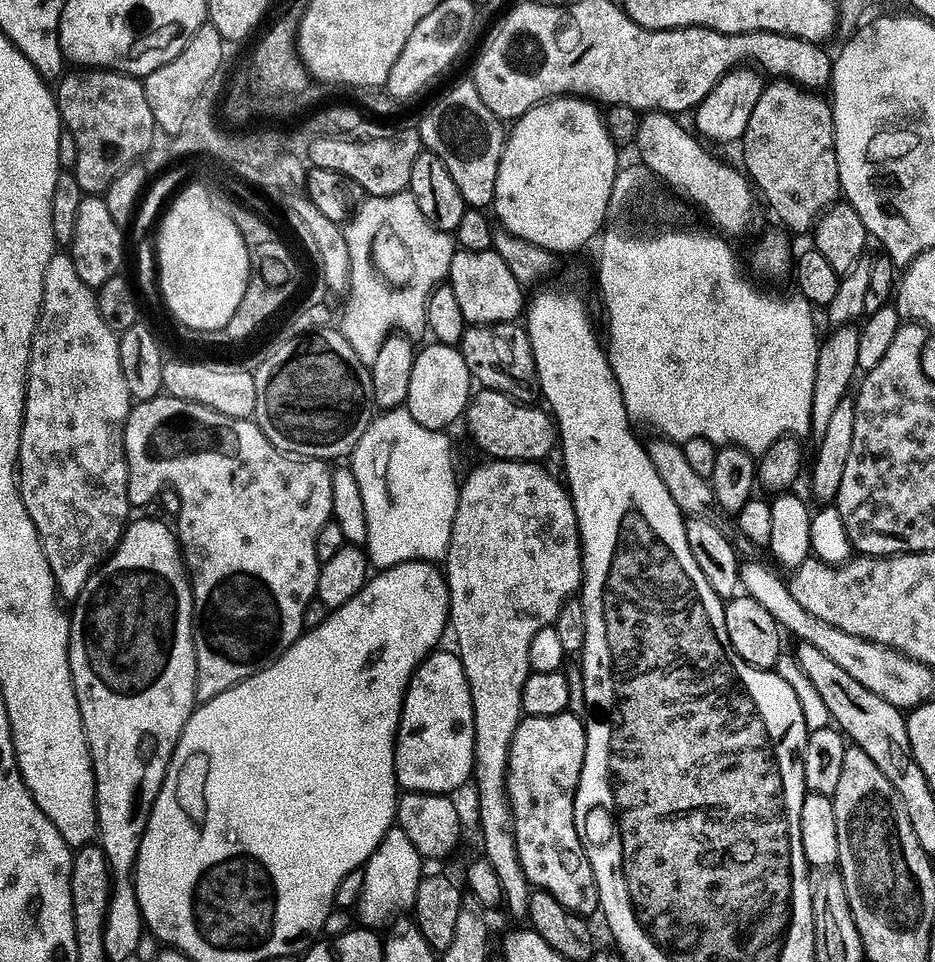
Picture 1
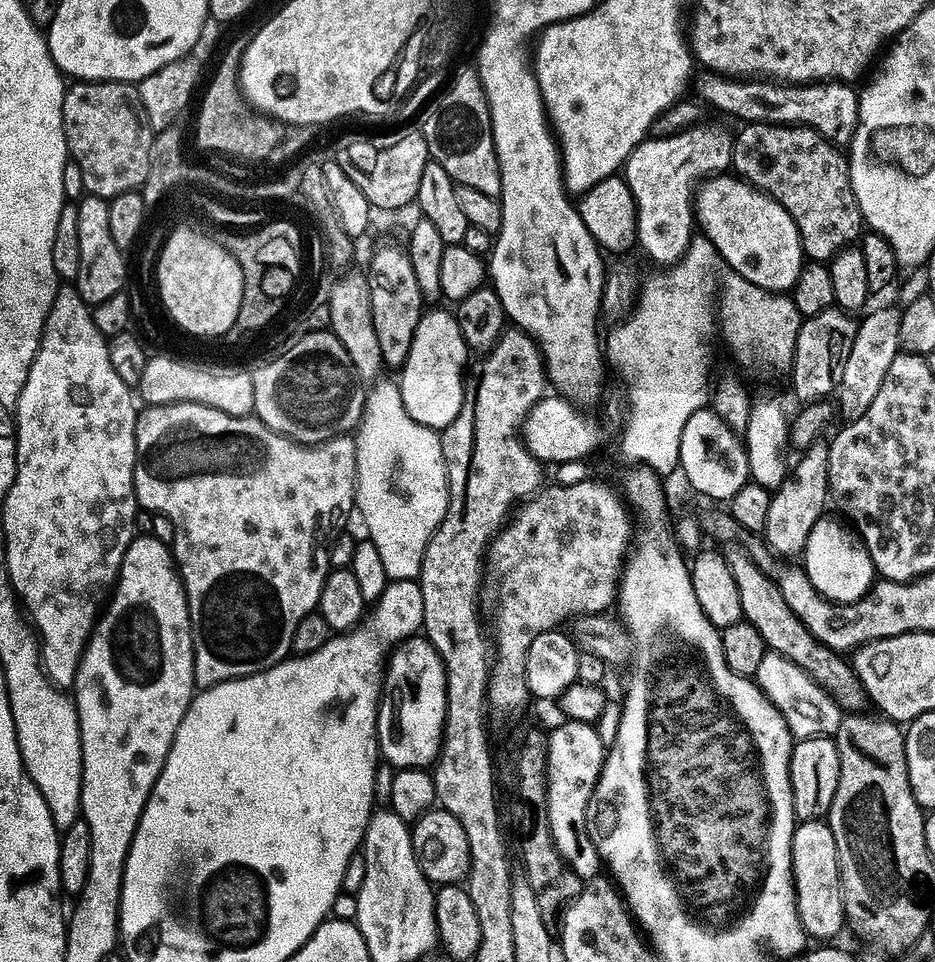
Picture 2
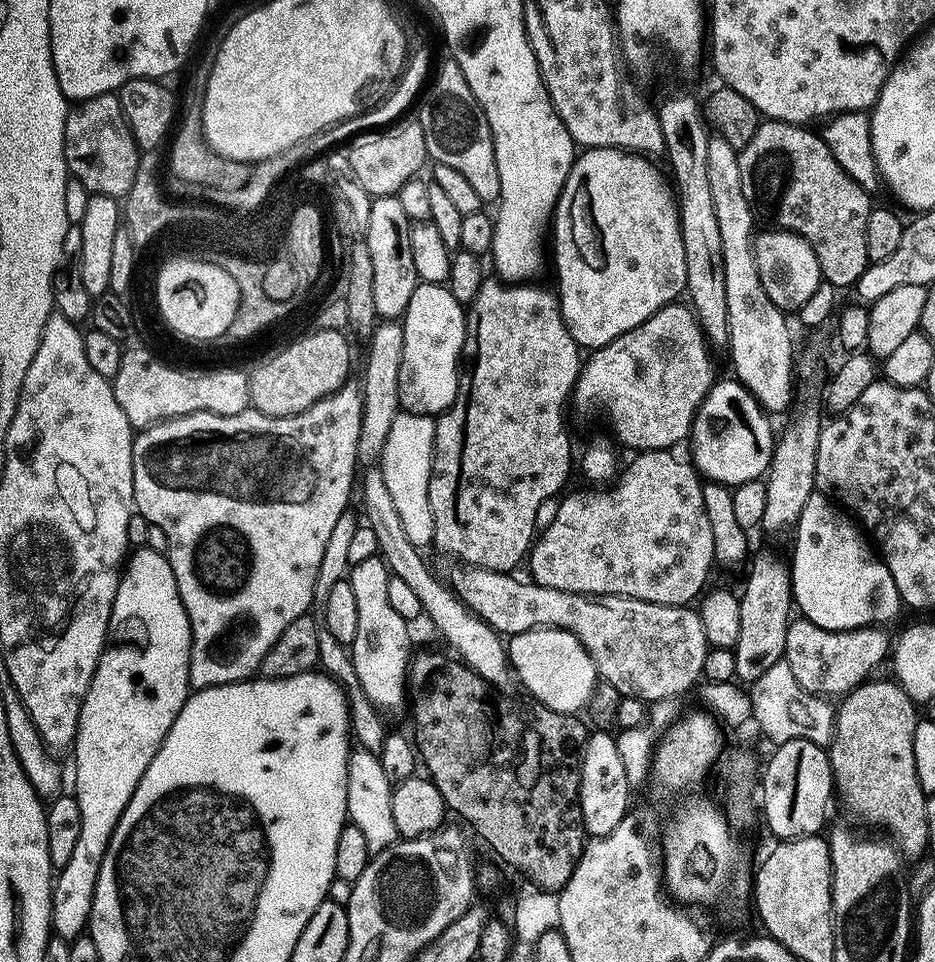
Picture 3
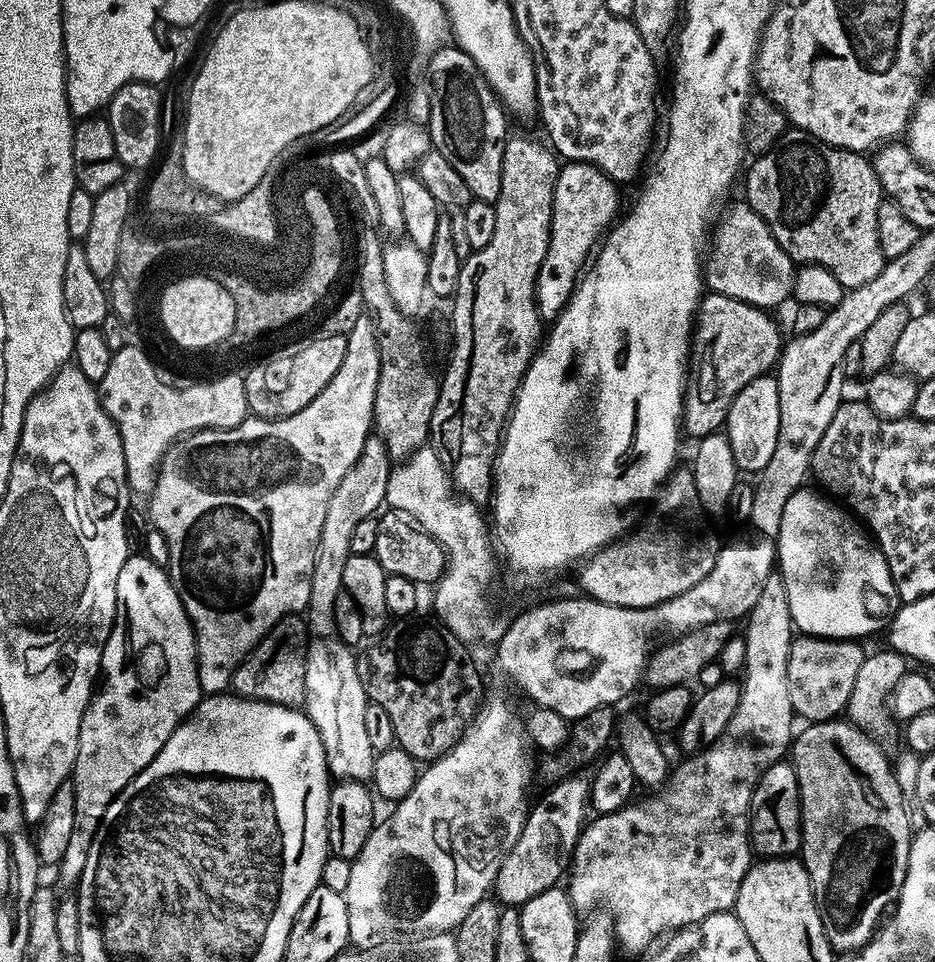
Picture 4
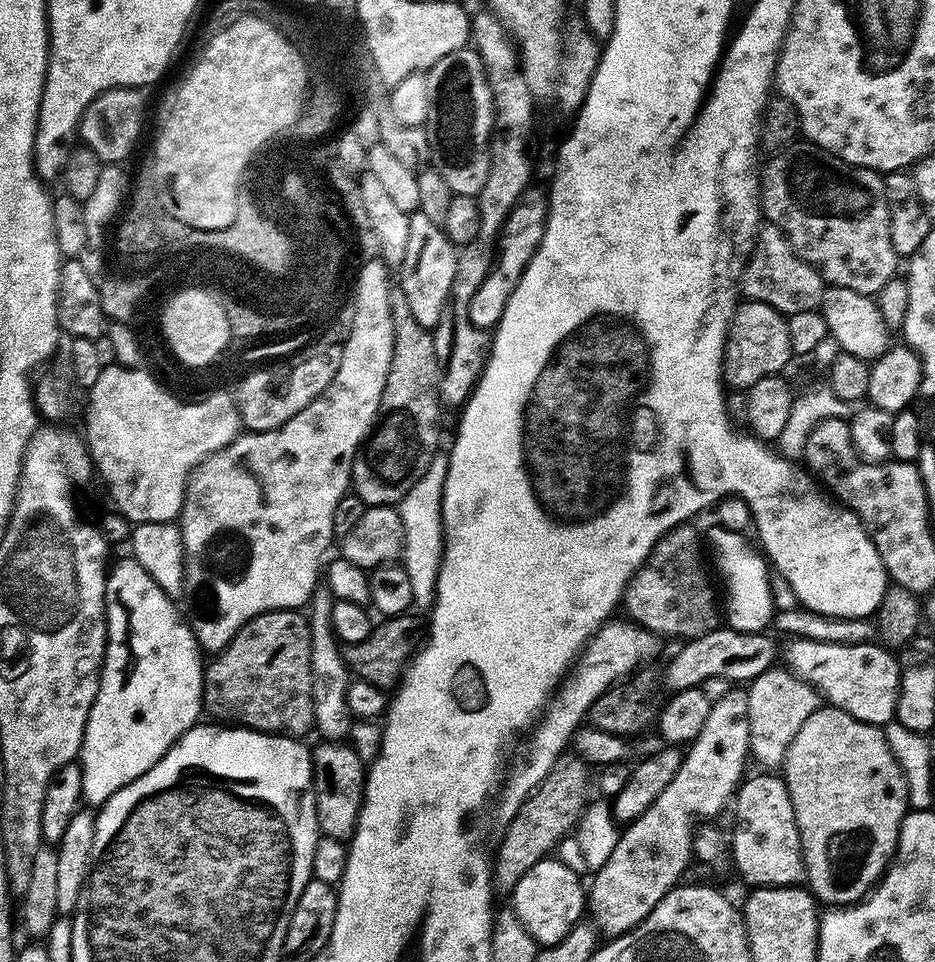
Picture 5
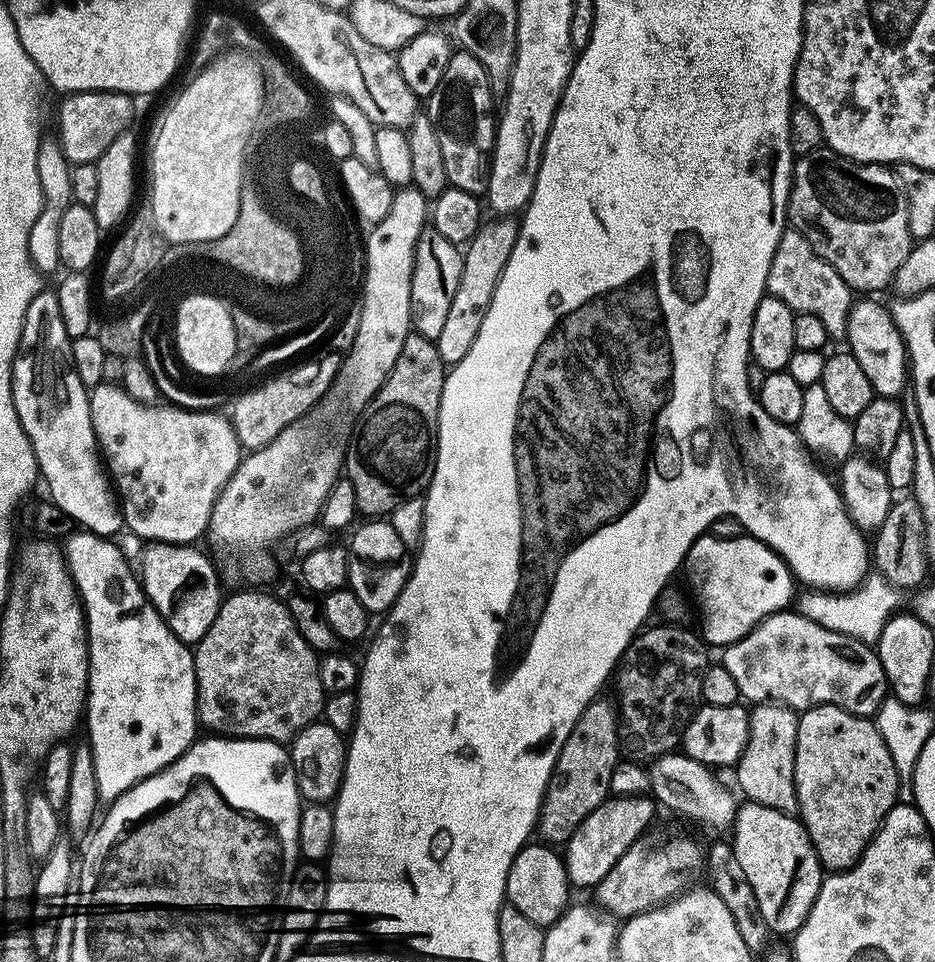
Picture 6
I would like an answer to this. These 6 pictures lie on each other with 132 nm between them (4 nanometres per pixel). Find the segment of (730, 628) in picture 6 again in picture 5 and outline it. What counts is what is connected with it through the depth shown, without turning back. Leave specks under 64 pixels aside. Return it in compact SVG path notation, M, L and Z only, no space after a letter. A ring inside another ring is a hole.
M719 526L713 529L713 532L706 536L706 544L707 547L708 544L712 547L716 568L720 571L721 578L724 579L724 592L728 595L727 627L736 632L763 633L773 623L774 617L769 582L770 570L766 565L765 557L758 551L757 545L749 541L742 532L731 532Z

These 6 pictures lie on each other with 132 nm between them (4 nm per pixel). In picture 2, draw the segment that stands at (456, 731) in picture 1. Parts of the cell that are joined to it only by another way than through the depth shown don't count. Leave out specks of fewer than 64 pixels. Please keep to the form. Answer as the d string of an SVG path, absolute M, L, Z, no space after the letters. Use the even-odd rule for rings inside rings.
M413 638L399 645L390 657L386 673L384 695L380 706L380 723L378 739L380 754L385 761L389 760L396 770L428 770L437 763L444 751L444 732L448 729L448 675L446 666L426 638Z

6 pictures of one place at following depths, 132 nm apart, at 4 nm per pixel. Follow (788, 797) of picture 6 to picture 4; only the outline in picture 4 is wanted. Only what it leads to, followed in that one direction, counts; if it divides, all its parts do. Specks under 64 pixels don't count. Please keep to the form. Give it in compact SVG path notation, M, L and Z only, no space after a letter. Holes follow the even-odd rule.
M815 636L797 639L788 655L788 693L792 711L804 722L832 722L845 711L858 678L856 652L861 645L847 640L822 640Z

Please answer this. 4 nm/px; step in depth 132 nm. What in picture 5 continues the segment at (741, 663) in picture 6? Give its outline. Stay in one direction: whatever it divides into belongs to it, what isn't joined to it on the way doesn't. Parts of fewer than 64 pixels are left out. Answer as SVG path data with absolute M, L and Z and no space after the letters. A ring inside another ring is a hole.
M793 639L788 648L787 667L812 685L831 707L840 708L854 719L876 727L895 721L901 688L899 659L878 644L820 644L818 641Z

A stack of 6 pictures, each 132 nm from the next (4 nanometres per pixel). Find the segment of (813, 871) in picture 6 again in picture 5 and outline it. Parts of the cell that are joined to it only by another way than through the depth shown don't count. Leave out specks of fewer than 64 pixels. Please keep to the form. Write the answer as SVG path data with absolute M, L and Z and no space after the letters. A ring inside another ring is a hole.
M764 775L768 776L745 779L736 793L736 829L730 832L730 856L752 888L797 887L805 881L807 872L794 802L779 775Z

